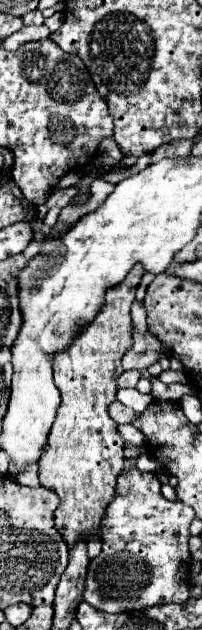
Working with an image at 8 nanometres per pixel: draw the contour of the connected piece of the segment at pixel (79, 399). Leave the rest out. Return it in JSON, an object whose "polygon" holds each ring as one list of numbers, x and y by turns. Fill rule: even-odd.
{"polygon":[[136,265,120,285,110,287,94,321,76,333,66,351,54,353,54,383,62,393,62,405,40,457,40,485,54,489,60,497,54,527,68,545,80,537,88,539,92,533,100,533,100,521,114,495,116,477,124,469,124,439,108,415,108,405,116,399,116,377,124,373,120,359,132,347,130,307,142,275,144,269]]}

